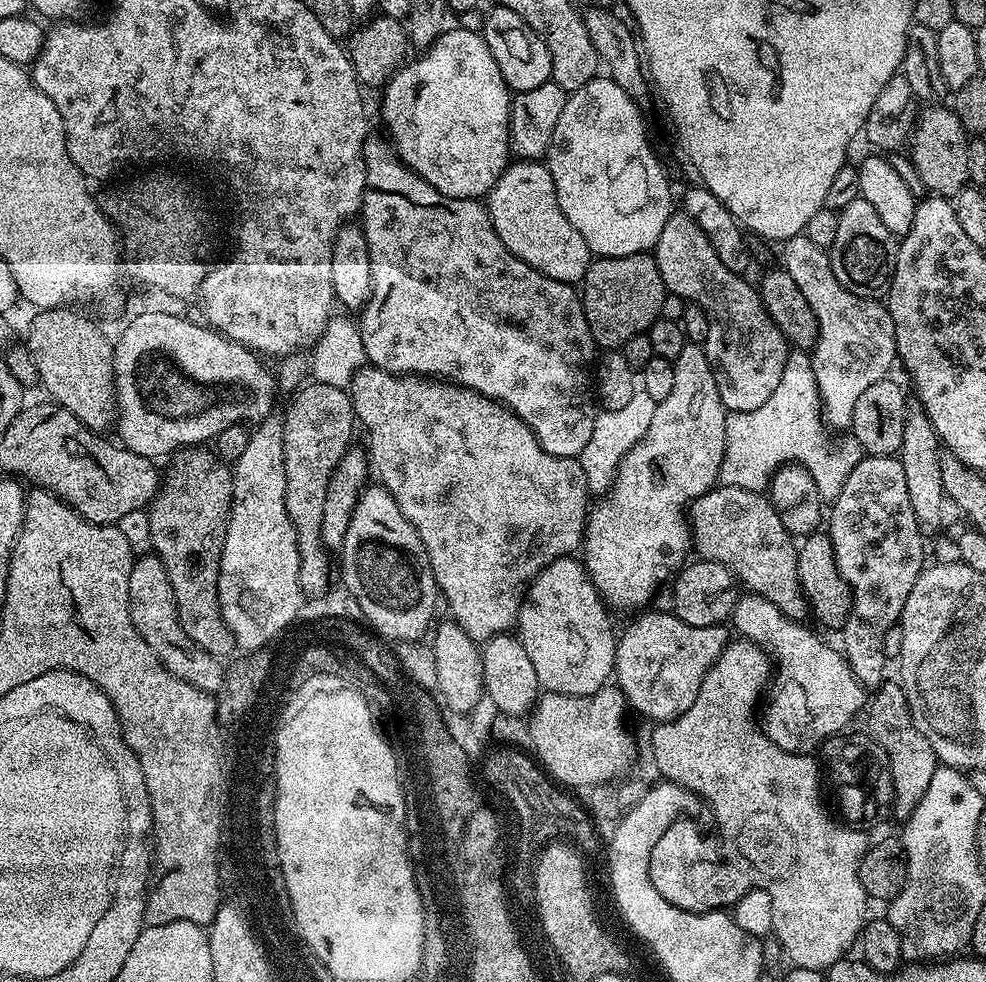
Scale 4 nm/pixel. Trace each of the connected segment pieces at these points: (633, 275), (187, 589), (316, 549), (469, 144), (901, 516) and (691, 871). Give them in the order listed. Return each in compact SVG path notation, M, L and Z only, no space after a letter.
M639 252L622 258L593 259L582 281L584 313L593 345L600 350L616 350L630 338L645 335L649 326L661 319L665 293L655 255Z
M189 446L187 448L179 449L179 451L175 453L174 459L176 459L176 461L173 462L172 469L169 470L168 476L166 472L156 495L153 496L151 504L149 504L146 509L148 521L150 522L152 547L155 555L159 556L160 561L162 561L166 566L166 574L170 574L170 586L174 586L174 590L178 590L178 592L174 592L174 598L176 599L176 605L182 606L182 614L184 614L183 618L186 618L188 628L190 628L190 622L200 622L200 610L198 610L198 606L200 606L200 604L198 604L198 594L200 594L200 576L198 576L198 566L196 566L196 564L198 564L198 560L196 560L196 556L200 556L200 554L202 554L202 592L216 592L218 578L220 577L220 550L229 539L228 528L230 529L230 513L232 510L232 485L234 481L232 479L229 465L219 459L215 451L209 450L209 452L207 452L206 449L207 447L204 446Z
M308 382L291 397L292 405L284 416L282 427L284 430L284 469L286 470L286 494L284 505L288 511L288 523L294 529L296 544L304 552L304 586L308 592L324 591L325 561L320 547L322 547L322 506L325 505L326 488L330 483L340 459L350 449L352 440L352 424L357 423L356 413L352 411L351 395L343 388Z
M449 27L423 54L417 56L420 57L413 64L411 62L405 63L392 75L392 79L388 81L382 92L385 100L384 105L380 108L380 112L384 115L385 122L388 123L389 134L387 133L387 135L395 147L396 154L403 160L407 168L418 173L427 184L437 188L444 196L453 196L459 200L475 200L487 197L492 187L498 182L498 178L504 173L505 168L510 163L508 111L512 109L512 96L510 95L508 83L504 80L502 70L498 70L498 62L494 62L494 54L490 54L490 46L486 46L483 35L479 31L471 32L468 28Z
M865 455L857 459L842 490L836 495L836 499L831 501L830 508L832 513L829 516L827 513L826 516L826 526L828 522L826 534L832 539L838 568L852 592L852 609L842 629L844 635L842 655L848 661L856 681L866 690L875 690L889 675L890 657L884 649L886 633L890 631L890 626L900 623L906 598L910 598L910 590L914 590L914 582L926 567L923 536L925 533L910 504L903 463L896 456Z
M688 819L674 820L654 844L652 856L648 859L651 884L662 898L690 913L721 911L734 906L754 886L753 881L740 880L741 865L728 866L722 863L719 844Z

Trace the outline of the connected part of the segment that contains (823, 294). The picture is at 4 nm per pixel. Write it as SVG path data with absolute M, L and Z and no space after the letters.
M803 234L792 236L783 241L784 261L782 267L785 272L794 278L794 286L802 290L802 298L810 302L810 310L814 310L814 318L818 318L819 340L816 347L811 349L812 369L814 378L818 382L820 391L820 403L822 411L829 425L836 428L851 429L852 415L854 414L854 402L874 382L885 379L891 373L897 363L896 335L894 334L894 321L890 318L887 307L879 299L865 298L863 296L852 296L838 278L834 278L834 270L829 253L823 248L814 246L810 238Z

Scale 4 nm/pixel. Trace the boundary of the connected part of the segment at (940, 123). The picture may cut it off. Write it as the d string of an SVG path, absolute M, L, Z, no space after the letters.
M928 106L916 120L916 129L910 132L910 157L918 177L929 193L954 198L968 184L968 142L966 125L956 117L951 107Z

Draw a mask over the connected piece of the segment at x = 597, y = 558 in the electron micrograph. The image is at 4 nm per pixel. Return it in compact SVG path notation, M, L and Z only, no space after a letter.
M688 343L686 347L682 350L682 354L678 354L678 358L672 361L672 365L674 366L674 386L670 389L670 395L666 398L662 398L656 405L656 409L654 410L654 418L650 418L650 430L646 430L646 434L644 437L639 440L634 447L629 450L622 458L622 462L618 466L618 470L616 471L616 481L612 483L612 487L608 489L606 495L603 497L604 500L601 502L600 505L593 507L591 511L588 513L588 519L584 526L584 538L582 541L582 553L584 552L584 556L582 555L582 563L584 565L585 572L588 573L588 579L591 580L592 584L596 588L596 593L599 594L600 599L604 601L605 605L609 609L615 610L615 608L640 608L643 609L645 606L643 604L648 604L652 600L652 595L655 594L656 591L659 590L660 584L667 585L669 581L675 577L676 573L680 571L681 568L684 567L686 561L689 559L690 553L693 551L694 545L692 542L692 526L690 523L690 516L689 516L689 508L692 503L694 503L698 498L702 498L704 494L710 491L710 489L717 487L718 481L720 480L720 467L722 466L722 462L724 461L724 447L726 446L726 418L728 417L729 413L726 411L724 407L724 403L722 402L722 398L718 394L718 382L714 382L714 370L710 366L710 362L706 358L706 354L704 353L703 347L698 344L691 344Z

